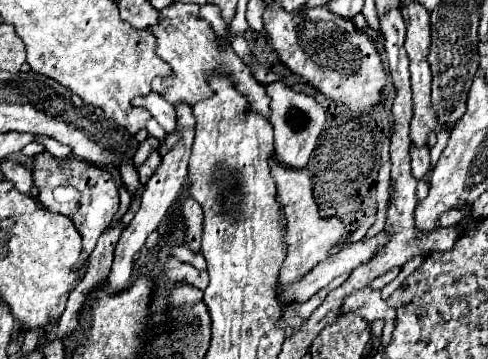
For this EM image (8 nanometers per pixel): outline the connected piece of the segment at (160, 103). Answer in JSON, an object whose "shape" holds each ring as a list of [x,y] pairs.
{"shape":[[[151,92],[147,96],[137,96],[137,98],[133,98],[133,106],[141,106],[141,108],[149,110],[151,116],[163,126],[163,130],[167,130],[167,132],[175,130],[175,124],[177,124],[175,110],[161,94]]]}

